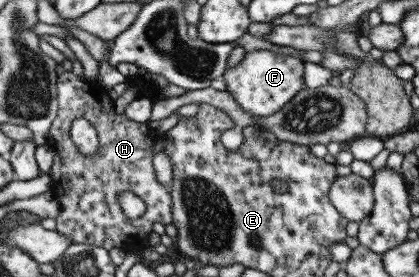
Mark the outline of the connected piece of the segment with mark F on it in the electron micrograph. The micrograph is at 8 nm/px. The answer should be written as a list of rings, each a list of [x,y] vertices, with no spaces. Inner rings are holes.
[[[267,51],[246,53],[242,62],[234,68],[224,71],[224,80],[228,85],[226,91],[236,99],[236,103],[250,115],[267,117],[280,111],[304,87],[304,62],[294,57],[270,55]]]

